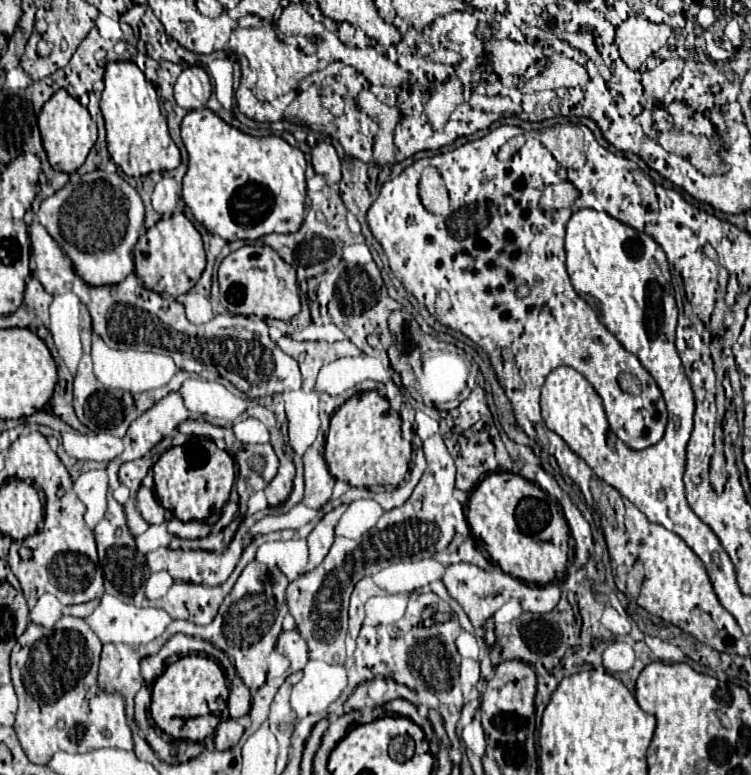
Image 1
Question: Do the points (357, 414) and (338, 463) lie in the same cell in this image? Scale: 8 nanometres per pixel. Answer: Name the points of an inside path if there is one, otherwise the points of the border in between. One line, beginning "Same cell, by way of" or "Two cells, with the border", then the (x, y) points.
Same cell, by way of (349, 459)

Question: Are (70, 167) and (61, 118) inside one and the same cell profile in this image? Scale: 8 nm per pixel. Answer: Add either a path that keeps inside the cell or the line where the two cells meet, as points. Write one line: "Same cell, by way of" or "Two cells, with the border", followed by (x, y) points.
Same cell, by way of (61, 136)

